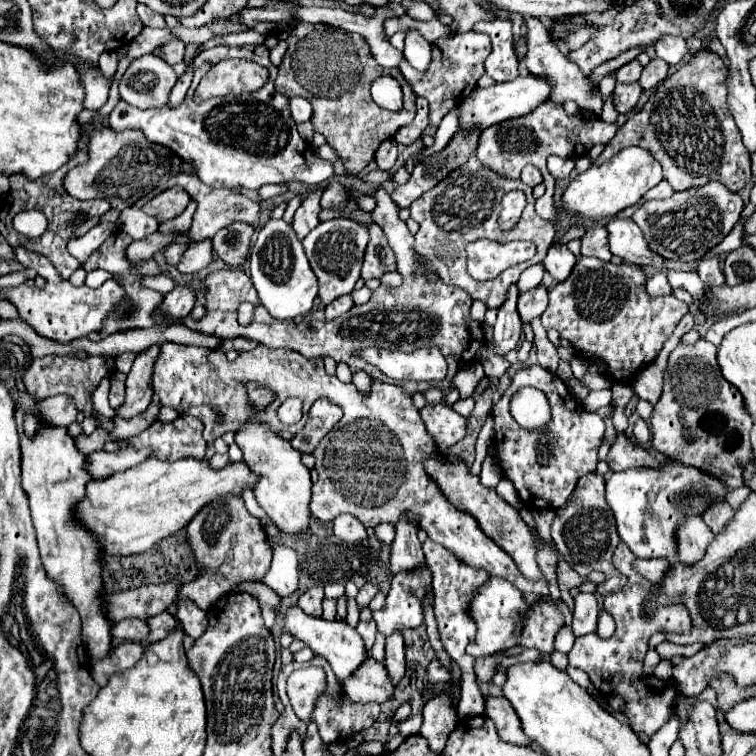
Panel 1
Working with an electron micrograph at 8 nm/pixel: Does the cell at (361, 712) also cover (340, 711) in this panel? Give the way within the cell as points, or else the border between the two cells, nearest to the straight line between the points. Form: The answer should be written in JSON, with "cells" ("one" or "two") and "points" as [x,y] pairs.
{"cells":"one","points":[[348,718]]}

